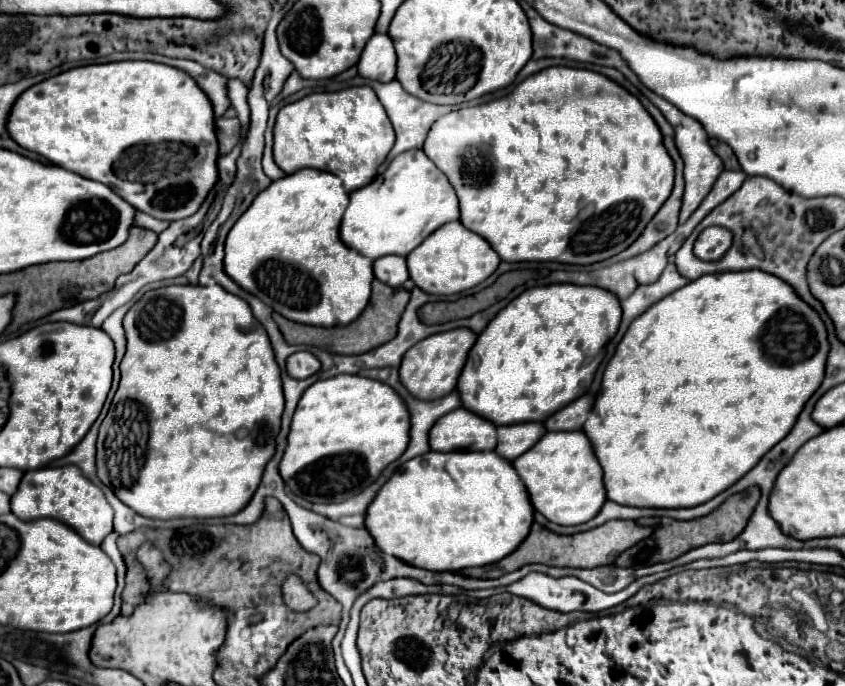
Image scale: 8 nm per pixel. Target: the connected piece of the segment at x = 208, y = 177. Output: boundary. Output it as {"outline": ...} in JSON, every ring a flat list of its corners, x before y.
{"outline":[[111,62,71,68,25,90,15,100,5,128,21,148,109,186,135,210,159,220,173,222,195,214,217,182,217,138,211,102,189,74,165,64]]}

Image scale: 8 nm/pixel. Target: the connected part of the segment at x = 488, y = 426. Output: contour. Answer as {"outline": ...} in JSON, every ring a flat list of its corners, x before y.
{"outline":[[467,408,453,410,437,420,433,434,429,434,431,450,495,450,497,426]]}

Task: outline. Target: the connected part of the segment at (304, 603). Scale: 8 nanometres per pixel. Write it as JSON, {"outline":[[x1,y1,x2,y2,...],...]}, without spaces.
{"outline":[[287,576,287,580,283,582,283,598,285,598,285,604,297,612,309,610,317,604,313,594,297,576]]}

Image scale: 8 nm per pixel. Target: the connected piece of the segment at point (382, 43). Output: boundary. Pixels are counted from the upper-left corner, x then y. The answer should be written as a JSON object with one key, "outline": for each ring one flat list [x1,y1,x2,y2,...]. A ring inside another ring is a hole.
{"outline":[[373,34,361,54,357,68,363,78,391,82,397,70,397,56,391,38,387,34]]}

